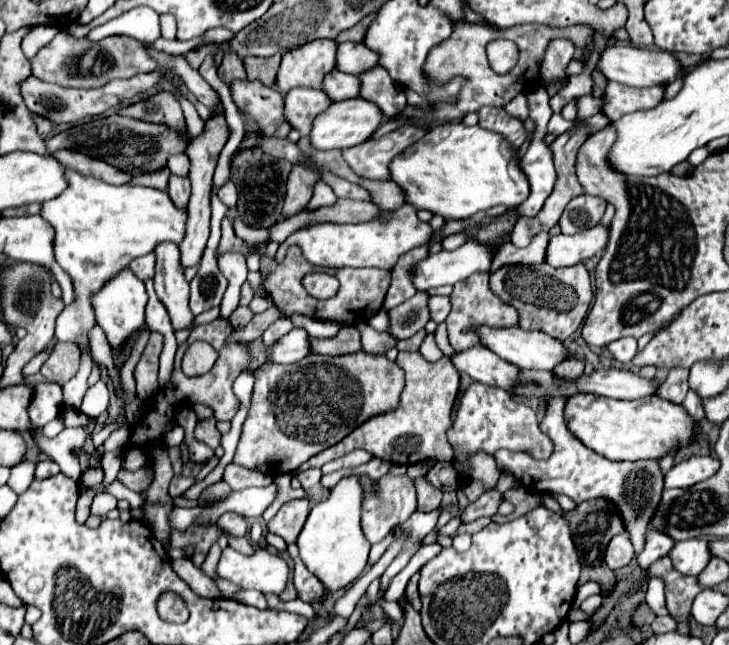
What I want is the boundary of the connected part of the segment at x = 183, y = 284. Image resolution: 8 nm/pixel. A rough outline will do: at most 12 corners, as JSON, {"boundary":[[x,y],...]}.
{"boundary":[[178,246],[156,250],[154,288],[174,330],[194,324]]}

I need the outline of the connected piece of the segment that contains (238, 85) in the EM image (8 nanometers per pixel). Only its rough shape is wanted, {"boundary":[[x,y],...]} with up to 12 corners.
{"boundary":[[234,82],[232,100],[266,136],[286,138],[284,96],[264,84]]}

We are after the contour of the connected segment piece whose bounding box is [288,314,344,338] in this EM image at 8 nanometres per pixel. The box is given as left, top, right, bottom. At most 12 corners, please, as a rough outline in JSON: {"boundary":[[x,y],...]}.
{"boundary":[[304,314],[288,316],[312,338],[334,338],[344,324]]}

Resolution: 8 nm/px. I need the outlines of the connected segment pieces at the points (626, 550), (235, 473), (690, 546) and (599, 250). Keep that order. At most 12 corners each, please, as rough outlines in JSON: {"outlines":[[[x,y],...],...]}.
{"outlines":[[[628,532],[614,536],[606,548],[612,570],[626,566],[634,556]],[[228,464],[224,478],[232,490],[268,486],[270,476]],[[676,542],[670,558],[678,572],[698,576],[710,562],[708,542]],[[604,224],[574,236],[552,236],[546,262],[574,266],[602,256],[608,244]]]}

